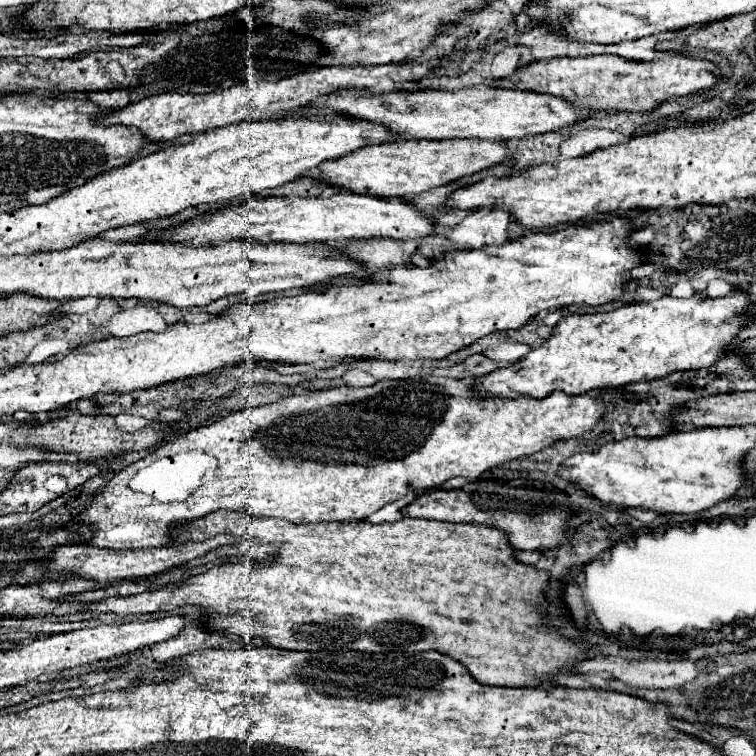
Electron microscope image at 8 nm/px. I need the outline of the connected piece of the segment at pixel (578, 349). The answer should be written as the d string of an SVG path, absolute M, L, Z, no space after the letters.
M736 289L734 297L722 299L700 299L692 295L690 299L674 299L674 297L660 297L658 301L650 303L636 303L624 305L614 311L606 313L582 313L582 315L568 315L554 327L552 335L538 347L532 349L522 361L508 365L506 369L496 369L488 375L476 379L476 395L478 397L502 397L510 399L508 389L518 395L526 395L532 399L544 399L552 391L564 391L566 395L582 395L596 389L606 387L622 387L636 381L652 381L662 379L674 371L688 371L688 369L702 369L714 365L738 337L738 333L746 327L744 323L724 323L730 317L740 317L742 311L752 307L754 303L748 301L746 291Z

